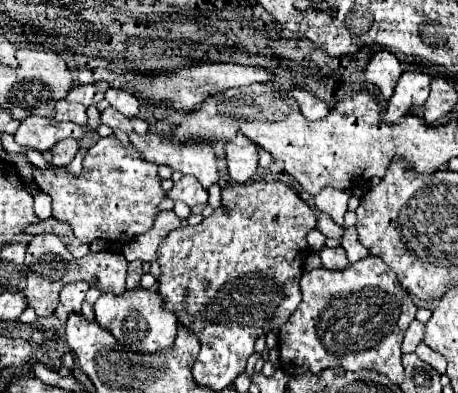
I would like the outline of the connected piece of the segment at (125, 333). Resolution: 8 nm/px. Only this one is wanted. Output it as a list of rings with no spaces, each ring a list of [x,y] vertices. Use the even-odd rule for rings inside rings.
[[[131,289],[125,291],[125,295],[101,295],[97,303],[93,305],[95,309],[95,319],[105,327],[125,349],[137,351],[143,355],[159,353],[159,351],[169,351],[175,341],[177,333],[177,319],[173,313],[165,311],[161,297],[155,291],[147,289]]]

